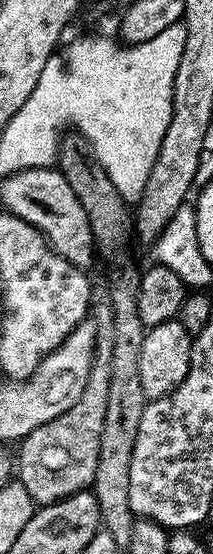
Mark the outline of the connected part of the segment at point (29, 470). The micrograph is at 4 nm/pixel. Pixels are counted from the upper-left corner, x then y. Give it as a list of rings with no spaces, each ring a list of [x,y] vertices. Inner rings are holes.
[[[102,306],[96,315],[96,342],[94,343],[94,361],[88,374],[88,382],[84,386],[84,394],[76,398],[73,406],[68,406],[60,418],[52,418],[52,422],[44,422],[44,426],[36,426],[32,434],[21,440],[16,448],[16,480],[28,490],[35,505],[41,506],[60,502],[77,492],[87,491],[96,478],[96,458],[100,458],[100,433],[104,431],[104,413],[108,411],[108,386],[110,385],[110,367],[112,366],[112,318],[109,307]]]

